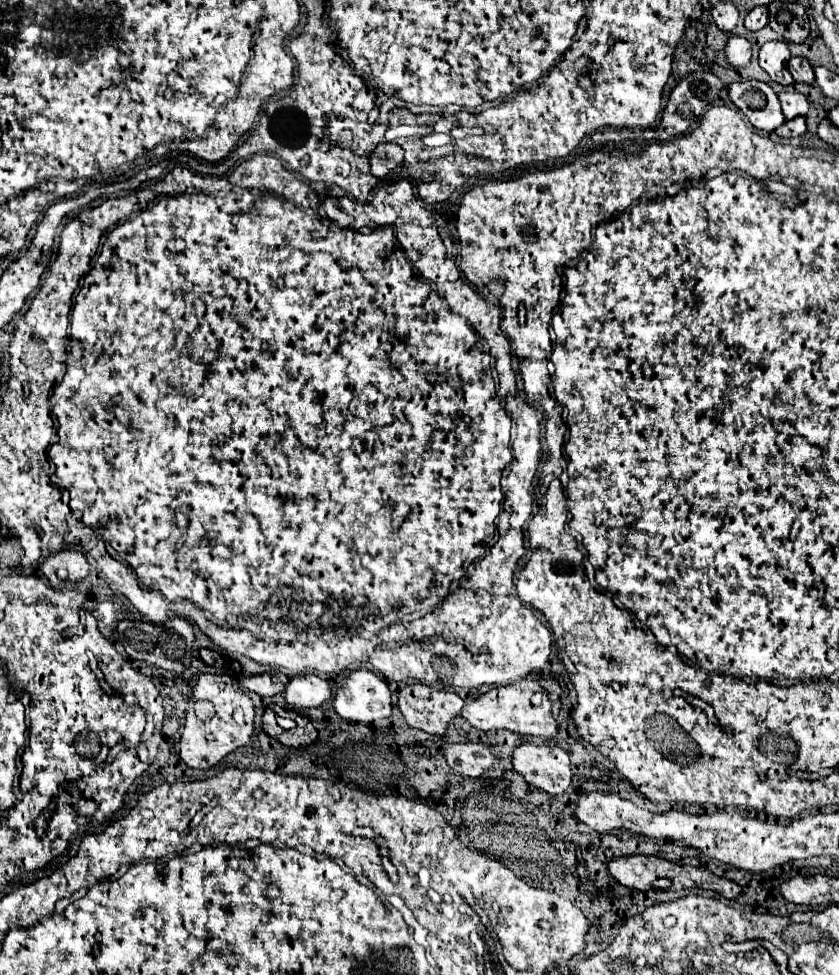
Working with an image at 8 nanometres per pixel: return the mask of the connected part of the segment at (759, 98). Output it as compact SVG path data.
M759 80L735 82L727 86L729 100L749 118L749 122L763 132L773 132L785 118L779 106L779 98L773 88Z

